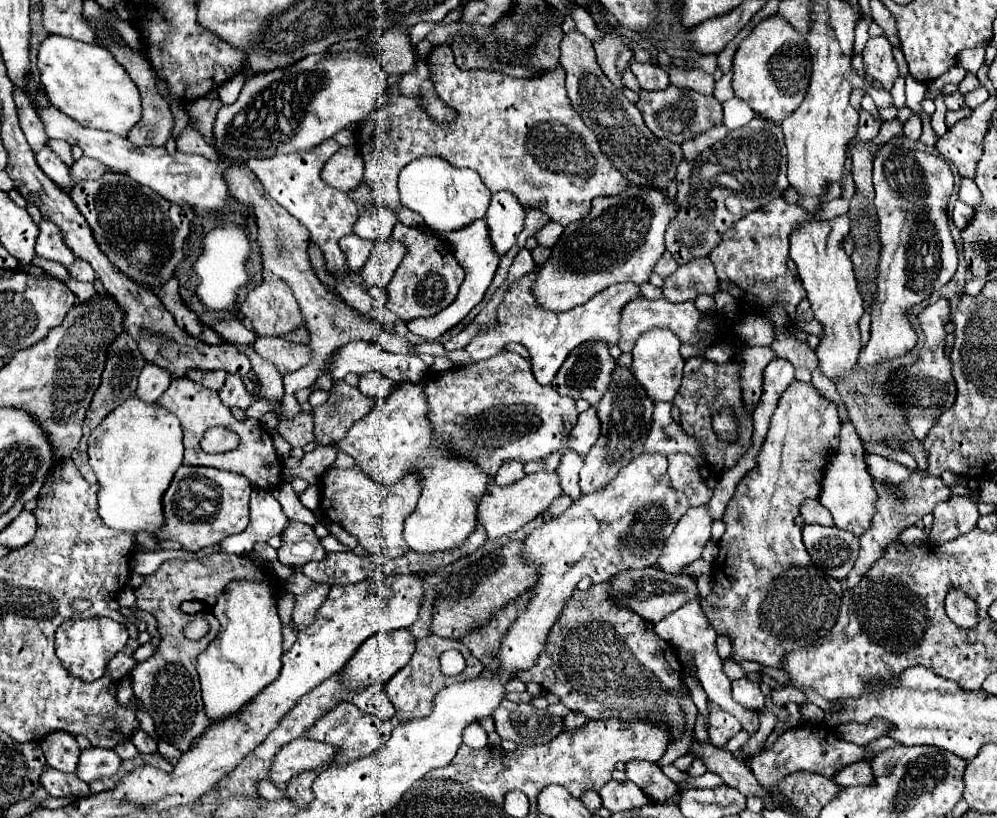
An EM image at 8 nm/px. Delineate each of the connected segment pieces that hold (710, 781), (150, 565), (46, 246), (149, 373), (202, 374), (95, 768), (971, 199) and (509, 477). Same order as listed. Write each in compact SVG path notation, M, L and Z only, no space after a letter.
M707 771L705 775L701 775L701 777L697 777L697 779L693 779L693 777L689 777L685 783L681 783L679 787L681 789L685 789L685 787L717 787L717 785L721 785L723 781L715 775L715 773L711 773L711 771Z
M167 549L167 551L155 551L155 553L137 553L135 557L133 557L133 561L131 561L131 567L133 567L133 571L135 573L139 573L139 575L149 575L149 573L153 573L163 561L167 561L167 559L183 559L183 561L203 561L205 557L203 555L199 555L199 553L189 553L189 551L185 551L185 549L177 549L177 551L171 551L171 549Z
M45 219L39 225L39 237L37 237L37 243L35 243L35 253L43 259L61 263L65 269L69 269L69 265L73 265L73 257L75 257L69 251L69 247L63 243L59 229Z
M147 363L139 375L137 395L141 395L141 399L145 401L157 401L169 389L171 381L173 377L169 375L169 371L165 371L163 367L155 367L153 363Z
M187 371L187 379L193 379L195 383L201 383L207 389L219 391L225 381L225 371Z
M89 747L81 751L79 765L77 765L77 777L85 783L103 779L109 775L115 775L119 771L121 759L115 755L113 749L101 749L101 747Z
M961 177L961 185L959 185L959 199L967 205L973 207L973 203L977 205L981 201L981 191L977 189L975 181L973 179L965 179Z
M505 461L503 465L501 465L501 469L497 471L497 475L495 475L495 483L497 485L507 485L507 483L513 483L513 481L517 481L517 479L521 479L525 473L523 473L523 463L519 463L519 461Z

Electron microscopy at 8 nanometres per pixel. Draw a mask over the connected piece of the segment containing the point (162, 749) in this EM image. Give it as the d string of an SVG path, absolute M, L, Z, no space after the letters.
M163 739L157 741L157 747L159 747L159 753L161 753L165 759L179 759L179 757L181 757L181 751L175 749L173 745L169 745L169 743L163 741Z

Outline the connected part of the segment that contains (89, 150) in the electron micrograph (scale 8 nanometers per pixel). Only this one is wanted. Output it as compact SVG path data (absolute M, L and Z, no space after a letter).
M53 105L39 111L39 117L45 123L47 137L63 139L69 145L79 145L87 157L101 161L105 167L113 171L121 171L133 177L141 185L149 185L153 191L157 191L157 195L161 195L169 203L189 207L193 213L203 213L203 209L227 209L229 185L223 179L227 171L225 161L209 161L203 155L189 155L181 151L169 155L165 147L135 147L129 139L121 135L81 127L77 121L57 111Z

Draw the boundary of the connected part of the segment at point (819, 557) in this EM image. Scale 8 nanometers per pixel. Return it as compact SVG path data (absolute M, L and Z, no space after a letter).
M805 525L803 543L813 563L833 579L845 579L859 555L859 539L835 525Z

